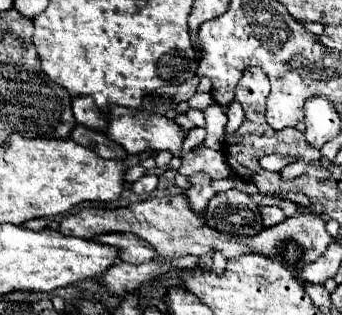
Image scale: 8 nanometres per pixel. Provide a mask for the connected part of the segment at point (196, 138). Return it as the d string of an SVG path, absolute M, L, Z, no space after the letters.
M196 127L189 130L187 137L184 139L182 151L191 151L194 147L202 145L206 136L206 129L203 127Z

